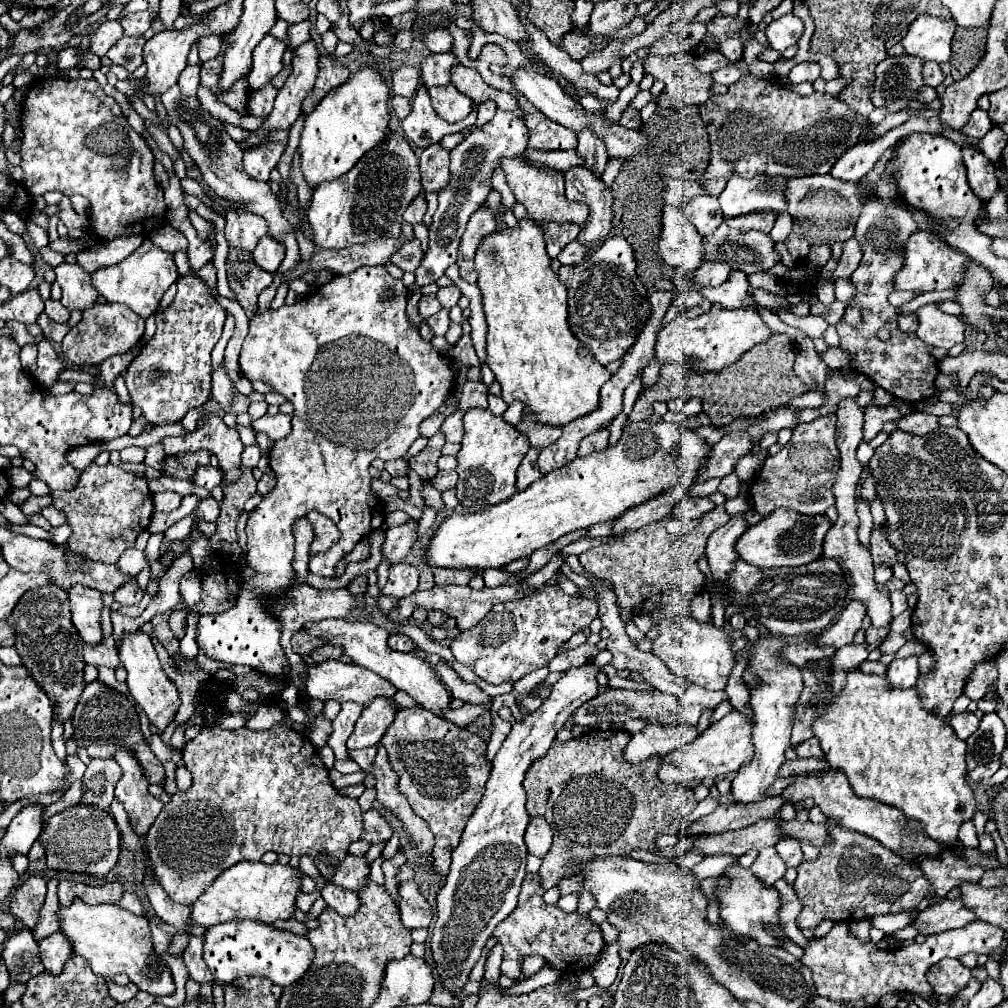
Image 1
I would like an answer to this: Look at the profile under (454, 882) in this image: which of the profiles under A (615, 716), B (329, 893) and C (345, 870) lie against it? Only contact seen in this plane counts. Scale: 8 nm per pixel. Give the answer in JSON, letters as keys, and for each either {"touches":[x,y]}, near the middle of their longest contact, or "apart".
{"A":{"touches":[584,702]},"B":"apart","C":"apart"}

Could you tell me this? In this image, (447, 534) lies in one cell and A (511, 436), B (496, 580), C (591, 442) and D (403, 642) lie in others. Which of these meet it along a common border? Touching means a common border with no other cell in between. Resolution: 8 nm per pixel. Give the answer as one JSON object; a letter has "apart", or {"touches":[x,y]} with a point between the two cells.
{"A":{"touches":[502,500]},"B":{"touches":[491,568]},"C":{"touches":[592,452]},"D":"apart"}

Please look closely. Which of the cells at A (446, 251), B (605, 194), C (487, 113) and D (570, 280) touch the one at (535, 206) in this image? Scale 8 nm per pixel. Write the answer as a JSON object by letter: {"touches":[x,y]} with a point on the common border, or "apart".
{"A":{"touches":[508,156]},"B":{"touches":[574,200]},"C":"apart","D":"apart"}

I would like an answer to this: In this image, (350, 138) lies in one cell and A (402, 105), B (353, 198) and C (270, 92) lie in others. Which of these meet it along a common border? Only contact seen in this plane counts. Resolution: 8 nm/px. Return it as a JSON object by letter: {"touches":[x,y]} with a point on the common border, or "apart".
{"A":{"touches":[389,103]},"B":{"touches":[354,164]},"C":"apart"}

